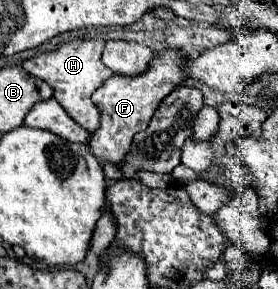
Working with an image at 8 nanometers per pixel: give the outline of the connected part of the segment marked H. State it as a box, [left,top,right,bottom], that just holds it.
[23,37,113,133]

